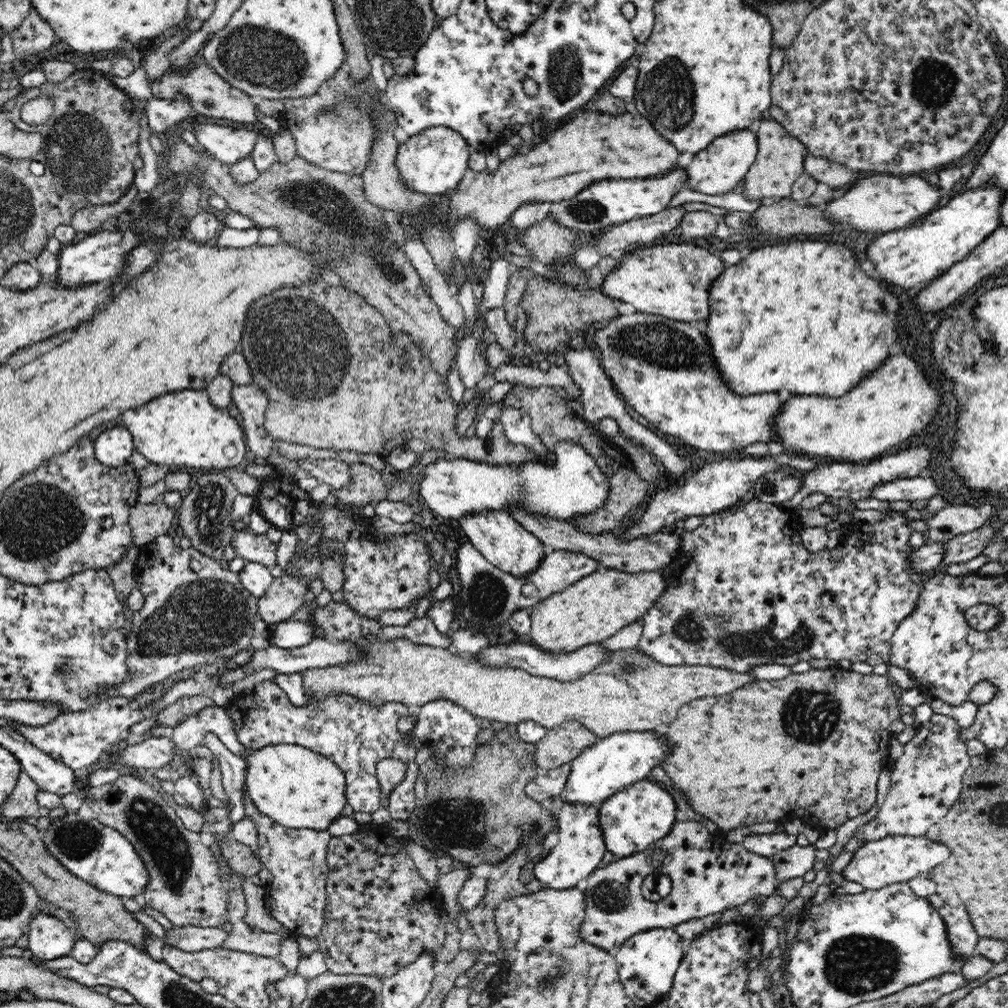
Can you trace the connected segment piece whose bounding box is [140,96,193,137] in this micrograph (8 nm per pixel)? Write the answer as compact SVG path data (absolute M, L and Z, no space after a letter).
M152 96L147 100L140 101L144 102L143 111L148 119L150 135L162 135L164 137L172 125L193 114L190 103L187 104L180 100Z

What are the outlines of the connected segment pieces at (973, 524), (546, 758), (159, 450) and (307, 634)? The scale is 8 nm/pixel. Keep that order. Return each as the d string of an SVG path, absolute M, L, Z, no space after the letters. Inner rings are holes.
M950 505L932 513L925 524L928 529L922 532L925 543L944 543L952 537L981 528L986 518L980 516L978 507Z
M564 722L546 731L546 735L535 745L534 764L540 772L553 770L570 763L580 756L584 748L597 742L598 738L580 722Z
M184 389L166 393L140 408L132 408L122 414L122 426L132 433L134 450L142 453L150 463L166 465L171 468L187 466L190 468L232 468L242 460L250 460L242 427L225 410L216 409L208 398L205 389Z
M288 620L271 627L269 642L283 649L304 646L316 637L310 621Z

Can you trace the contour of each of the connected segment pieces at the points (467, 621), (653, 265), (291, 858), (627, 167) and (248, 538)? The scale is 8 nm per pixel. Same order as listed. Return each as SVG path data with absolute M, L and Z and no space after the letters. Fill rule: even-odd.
M462 542L458 546L456 562L457 576L460 580L458 614L456 614L458 628L484 634L494 632L494 628L507 622L514 611L529 610L535 604L540 604L542 599L562 592L584 576L592 574L599 564L596 559L582 553L555 550L544 556L532 572L514 576L488 562L470 542ZM462 622L464 622L464 626L462 626Z
M669 241L667 244L632 248L616 261L616 268L606 276L598 288L605 296L632 305L638 313L684 323L708 318L708 288L726 268L718 256L714 256L705 248Z
M244 791L245 811L258 829L261 864L270 871L272 880L267 885L265 908L270 916L288 930L289 937L318 939L325 925L327 903L327 847L331 834L328 830L286 828L262 815Z
M582 110L568 119L568 122L570 124L566 124L564 128L550 134L550 138L544 144L538 144L526 156L508 158L508 160L500 163L500 167L494 173L490 173L485 169L483 172L474 174L470 186L460 194L455 189L446 193L452 198L452 204L454 204L454 210L456 210L456 216L451 217L449 226L453 228L460 218L469 216L475 218L475 221L482 229L481 233L488 237L498 233L502 224L508 222L508 218L512 216L512 212L520 204L560 202L560 200L574 198L580 190L584 190L594 180L606 180L606 178L608 180L630 180L660 177L662 174L678 167L678 157L682 152L674 148L672 142L664 140L652 128L652 124L640 113L632 115L626 112L618 116L612 116L596 110Z
M249 529L233 534L233 545L237 556L248 562L257 562L270 569L276 564L278 542L272 542L267 535L255 535Z

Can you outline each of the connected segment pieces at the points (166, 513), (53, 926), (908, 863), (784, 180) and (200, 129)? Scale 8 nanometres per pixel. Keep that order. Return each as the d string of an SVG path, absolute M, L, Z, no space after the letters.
M162 501L154 504L137 502L130 510L129 525L134 546L140 547L152 542L157 536L168 534L176 514L175 508Z
M48 915L35 916L29 926L28 936L30 952L41 961L68 956L77 939L66 922Z
M887 836L883 840L864 842L853 853L850 862L841 871L850 882L858 882L864 890L880 890L889 884L906 883L920 874L930 872L934 866L942 864L950 856L944 844L938 844L922 836Z
M765 117L756 132L756 145L758 145L756 160L754 160L754 164L750 167L738 190L749 201L758 200L768 203L790 197L793 184L804 173L802 162L808 155L804 143L796 137L790 136L780 123Z
M198 123L193 133L212 157L227 165L250 157L259 137L253 130L234 129L215 123Z

